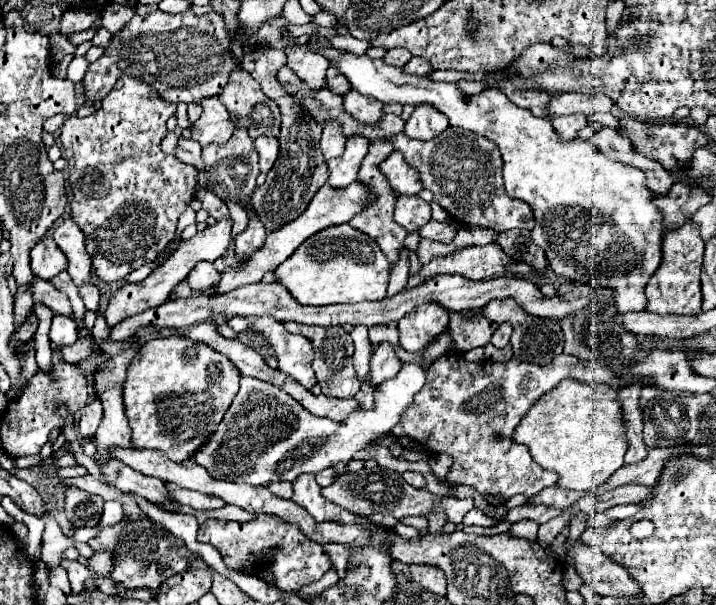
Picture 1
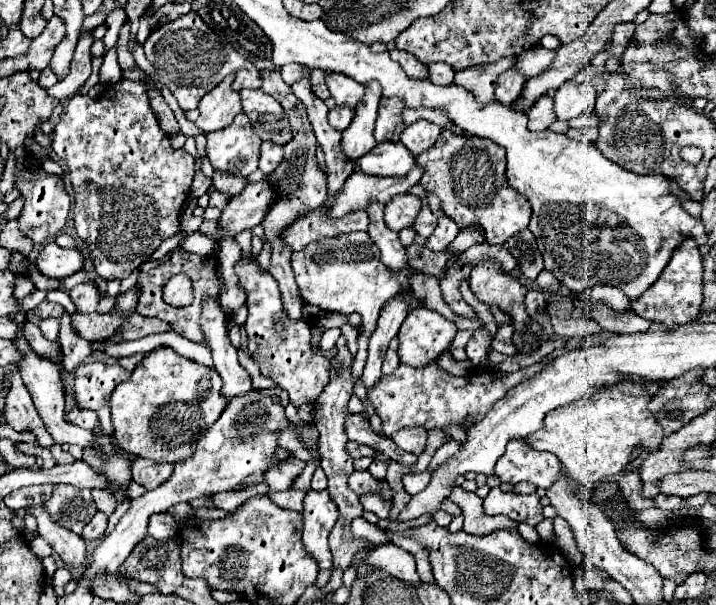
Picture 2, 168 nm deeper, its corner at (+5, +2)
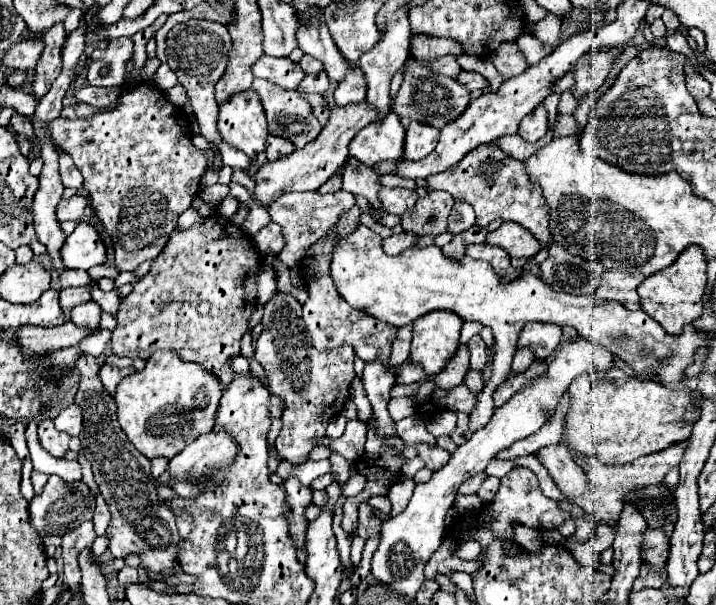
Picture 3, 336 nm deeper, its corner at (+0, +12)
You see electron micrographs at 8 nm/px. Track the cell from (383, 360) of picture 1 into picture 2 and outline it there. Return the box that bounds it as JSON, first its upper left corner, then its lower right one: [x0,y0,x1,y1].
[384,338,400,374]

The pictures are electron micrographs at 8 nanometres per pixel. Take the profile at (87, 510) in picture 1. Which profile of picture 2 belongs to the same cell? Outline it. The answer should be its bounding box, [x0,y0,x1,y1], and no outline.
[44,486,96,534]

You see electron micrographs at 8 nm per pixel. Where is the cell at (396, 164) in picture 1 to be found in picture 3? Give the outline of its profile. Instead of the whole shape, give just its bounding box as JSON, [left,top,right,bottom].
[349,112,405,166]

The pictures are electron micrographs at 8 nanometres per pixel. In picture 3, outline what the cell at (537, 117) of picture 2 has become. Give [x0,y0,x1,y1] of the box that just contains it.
[519,106,547,142]

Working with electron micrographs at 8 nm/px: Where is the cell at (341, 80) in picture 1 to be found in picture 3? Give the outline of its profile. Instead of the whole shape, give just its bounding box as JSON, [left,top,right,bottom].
[299,70,329,94]

